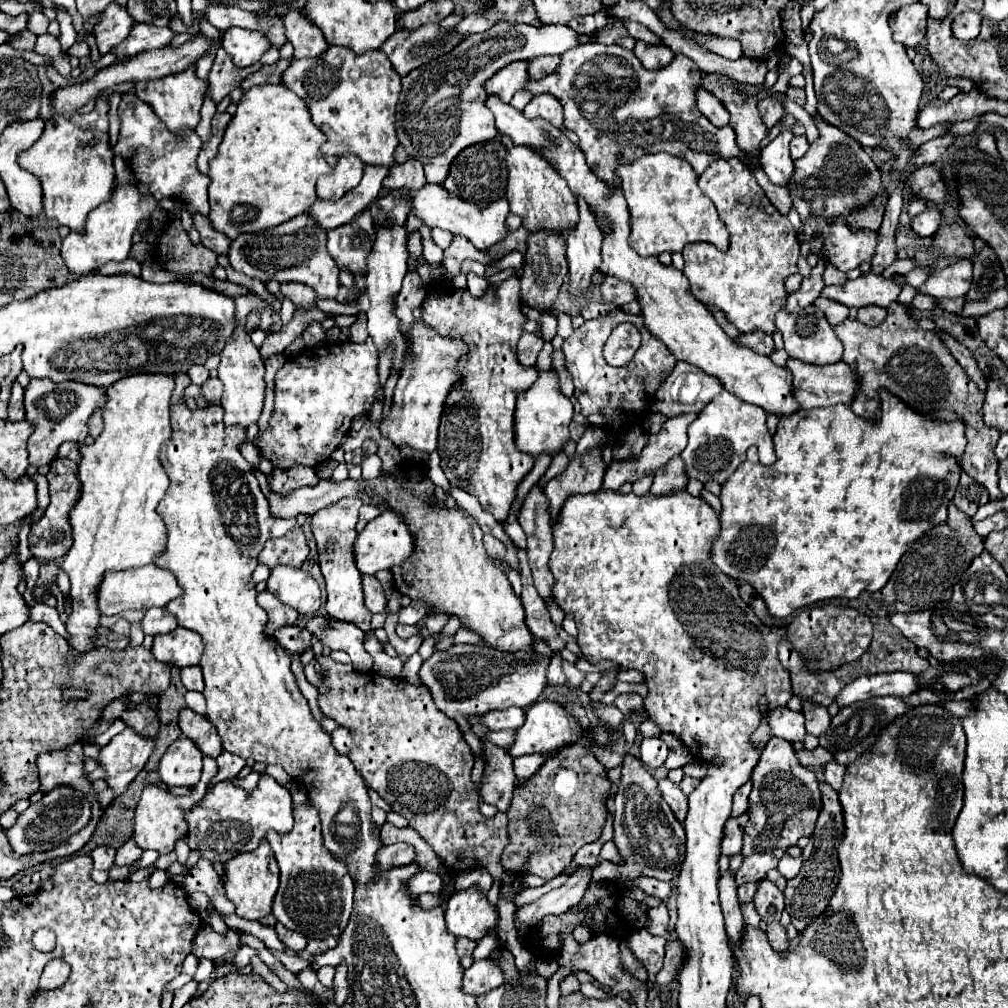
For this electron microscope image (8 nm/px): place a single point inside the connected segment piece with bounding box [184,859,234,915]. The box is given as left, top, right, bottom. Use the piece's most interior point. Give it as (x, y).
(203, 877)

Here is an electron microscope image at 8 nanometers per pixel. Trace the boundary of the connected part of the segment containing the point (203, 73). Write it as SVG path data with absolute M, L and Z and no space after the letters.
M211 44L209 50L196 63L196 74L200 79L207 83L207 86L209 86L208 74L211 70L215 57L216 51L213 44Z

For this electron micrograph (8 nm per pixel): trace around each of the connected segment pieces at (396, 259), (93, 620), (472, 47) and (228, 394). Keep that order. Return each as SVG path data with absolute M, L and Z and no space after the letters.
M374 223L374 229L378 231L378 239L374 241L374 247L366 259L368 263L368 273L366 273L366 295L370 299L370 311L368 311L368 333L374 339L378 351L384 351L388 347L394 349L394 367L400 369L400 363L406 357L406 337L398 329L398 319L394 315L394 295L402 287L402 279L406 277L406 261L408 261L408 251L406 251L406 227L398 223Z
M132 375L112 383L108 393L108 403L104 407L104 431L94 441L94 445L80 447L80 499L70 511L70 525L74 535L74 545L66 553L62 561L62 569L70 577L70 597L72 597L72 611L66 621L68 631L68 645L72 647L72 655L82 655L96 649L94 641L98 637L96 627L100 625L100 611L98 611L98 587L106 571L122 571L132 567L142 567L154 563L158 553L164 551L166 545L166 525L156 513L156 505L160 503L162 495L168 487L168 475L158 463L160 447L170 439L170 395L174 389L174 379L168 375Z
M498 23L492 29L466 37L454 51L450 51L444 57L438 57L430 61L428 65L422 65L408 75L402 77L402 93L396 107L396 131L398 141L404 145L406 153L420 161L424 165L424 175L428 183L444 183L450 163L456 159L456 155L476 143L484 143L496 137L496 125L494 115L490 109L486 109L486 91L484 83L502 67L506 67L512 61L528 61L532 57L542 55L562 55L566 49L578 45L578 35L570 27L530 27L524 23Z
M248 293L240 295L234 299L236 301L236 329L232 333L232 339L226 341L224 349L220 351L220 363L217 368L218 379L224 383L224 393L222 393L222 407L224 407L224 423L226 425L252 425L258 421L262 403L264 403L264 365L260 359L258 347L250 341L250 329L246 329L246 317L252 311L264 311L266 303L260 295Z

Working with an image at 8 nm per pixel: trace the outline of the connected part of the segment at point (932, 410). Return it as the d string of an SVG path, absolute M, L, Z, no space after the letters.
M894 303L888 307L888 317L884 323L866 327L858 321L846 319L836 327L836 335L844 343L842 359L860 375L860 391L852 403L852 411L858 417L870 419L874 423L882 407L878 389L886 389L888 393L894 393L898 399L902 399L910 409L932 417L934 421L948 423L960 419L966 427L968 443L964 453L958 457L958 465L964 473L988 489L992 501L1004 499L998 489L998 459L994 455L1000 431L994 431L994 427L986 427L986 423L982 423L984 393L980 393L976 383L968 379L960 363L952 357L948 347L934 331L924 331L914 319L908 317L904 305Z

